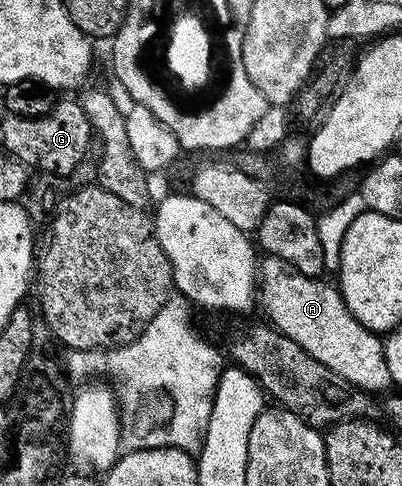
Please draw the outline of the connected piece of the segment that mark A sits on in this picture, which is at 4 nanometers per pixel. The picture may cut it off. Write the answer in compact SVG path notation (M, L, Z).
M266 256L263 261L256 272L256 300L260 308L262 304L262 312L267 316L263 317L279 332L292 338L296 346L312 354L316 362L328 366L328 370L332 370L339 381L358 390L370 390L374 384L374 372L380 374L386 372L383 337L379 333L370 332L360 322L356 322L356 318L346 309L346 304L342 301L341 292L333 283L325 284L325 279L302 276L274 256Z

